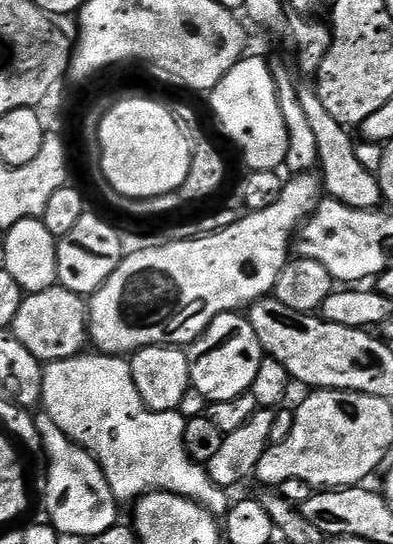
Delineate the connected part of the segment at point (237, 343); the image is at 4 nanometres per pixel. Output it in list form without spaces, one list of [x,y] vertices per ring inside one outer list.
[[[230,313],[220,315],[213,319],[212,330],[233,331],[218,347],[202,353],[198,359],[194,358],[191,363],[191,385],[203,393],[203,397],[209,403],[219,401],[231,401],[239,397],[244,391],[252,388],[255,381],[255,373],[259,373],[259,365],[263,358],[263,352],[259,345],[259,337],[255,337],[255,329],[251,329],[248,318],[240,314]]]

